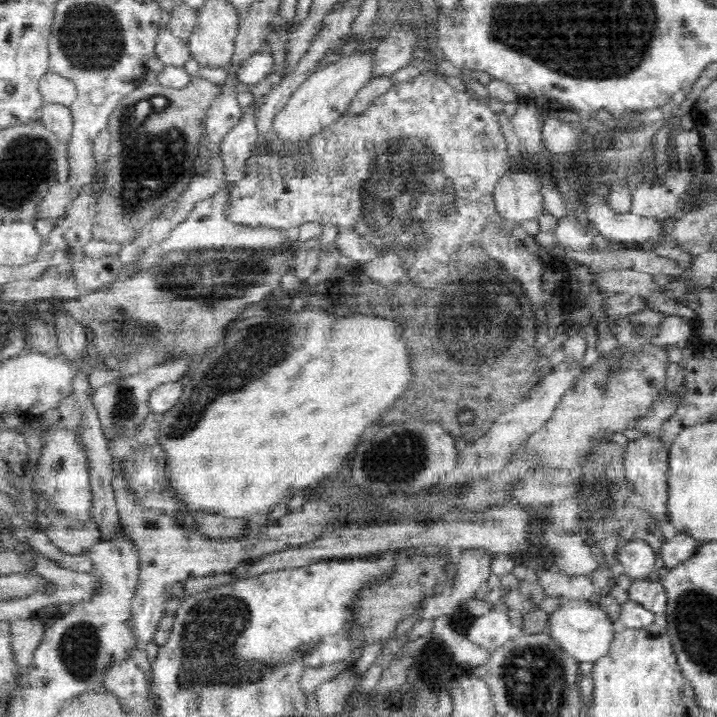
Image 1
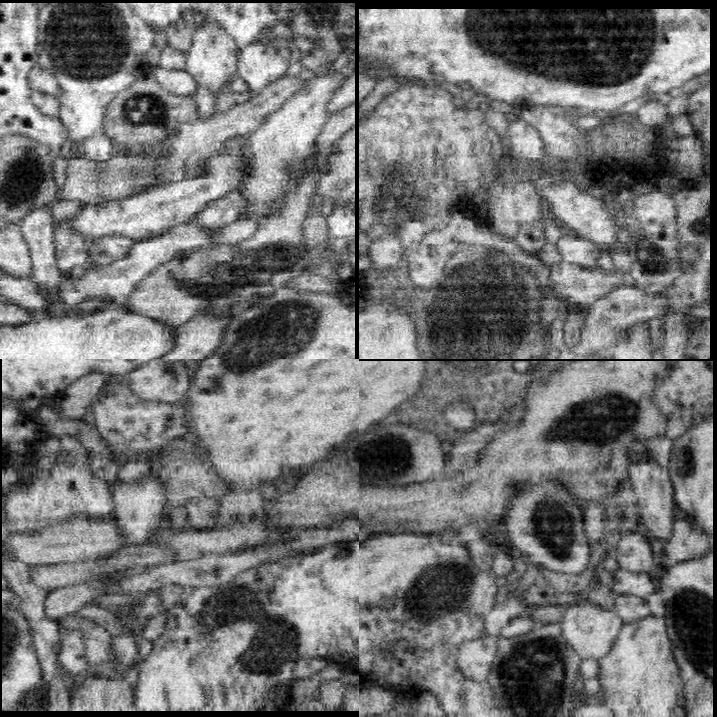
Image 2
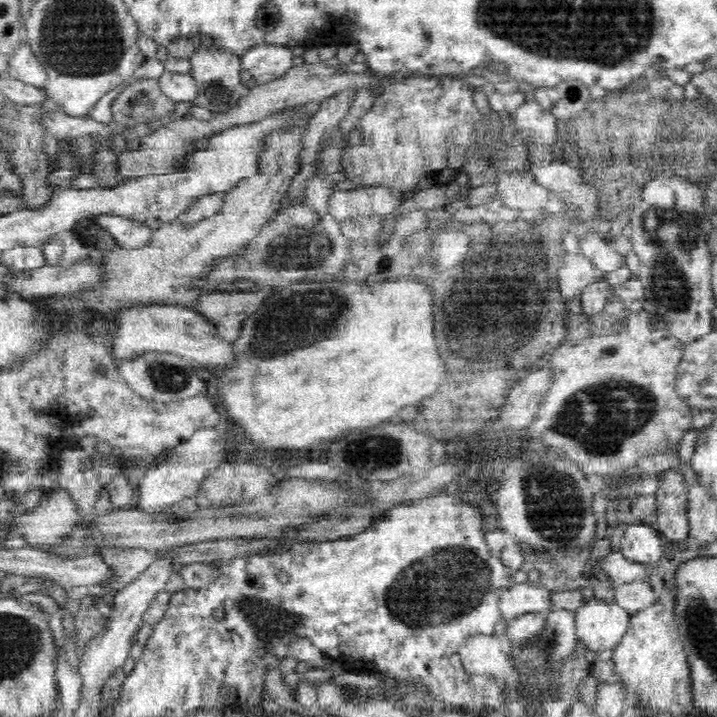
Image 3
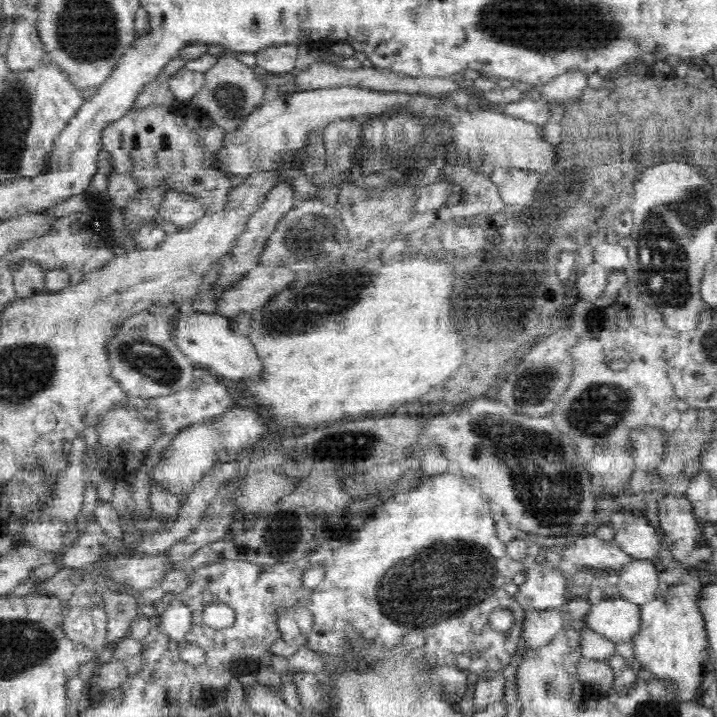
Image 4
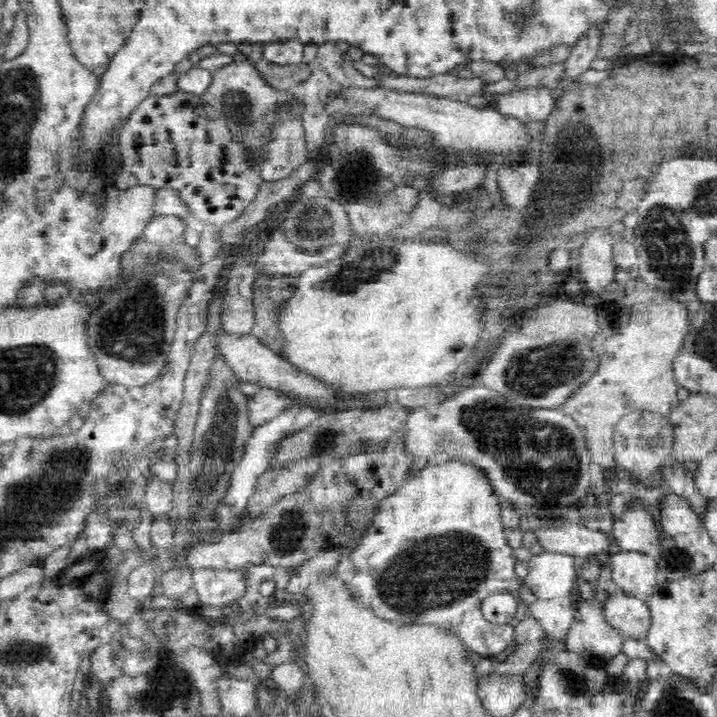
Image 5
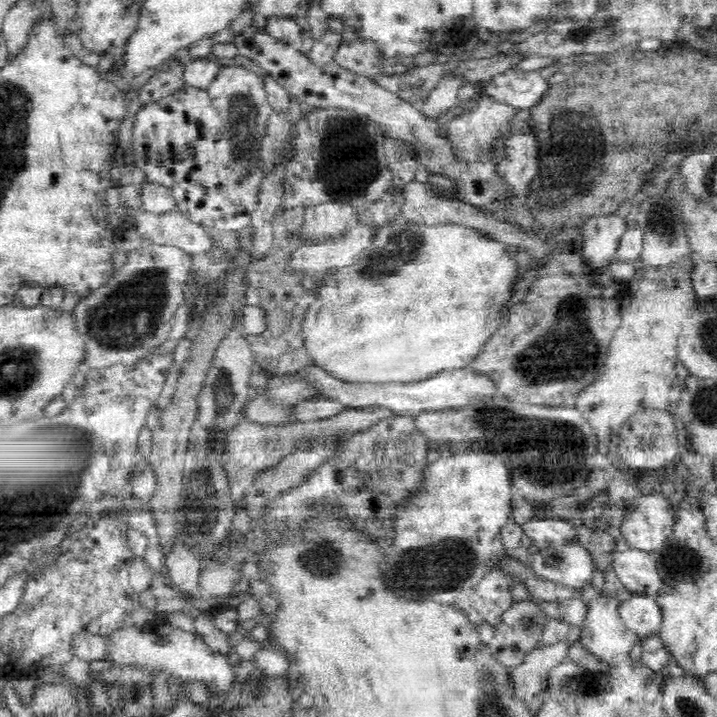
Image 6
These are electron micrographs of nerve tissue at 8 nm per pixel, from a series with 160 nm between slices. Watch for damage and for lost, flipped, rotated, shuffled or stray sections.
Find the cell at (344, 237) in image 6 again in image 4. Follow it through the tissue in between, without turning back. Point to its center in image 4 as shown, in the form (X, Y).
(265, 282)

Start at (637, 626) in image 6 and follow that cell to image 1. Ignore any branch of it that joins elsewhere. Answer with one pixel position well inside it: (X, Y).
(586, 632)

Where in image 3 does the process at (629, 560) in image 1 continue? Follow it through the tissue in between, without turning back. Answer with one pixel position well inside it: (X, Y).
(641, 544)

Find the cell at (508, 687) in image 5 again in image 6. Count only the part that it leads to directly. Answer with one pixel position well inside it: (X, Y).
(531, 677)

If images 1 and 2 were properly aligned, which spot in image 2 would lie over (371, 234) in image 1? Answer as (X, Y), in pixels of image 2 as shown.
(364, 242)

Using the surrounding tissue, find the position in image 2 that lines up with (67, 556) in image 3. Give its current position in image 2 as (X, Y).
(65, 550)

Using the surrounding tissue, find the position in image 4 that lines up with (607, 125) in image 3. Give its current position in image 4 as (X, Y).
(607, 127)

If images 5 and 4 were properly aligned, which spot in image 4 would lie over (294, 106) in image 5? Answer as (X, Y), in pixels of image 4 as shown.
(292, 105)

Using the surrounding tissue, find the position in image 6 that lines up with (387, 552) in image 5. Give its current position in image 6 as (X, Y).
(386, 550)

